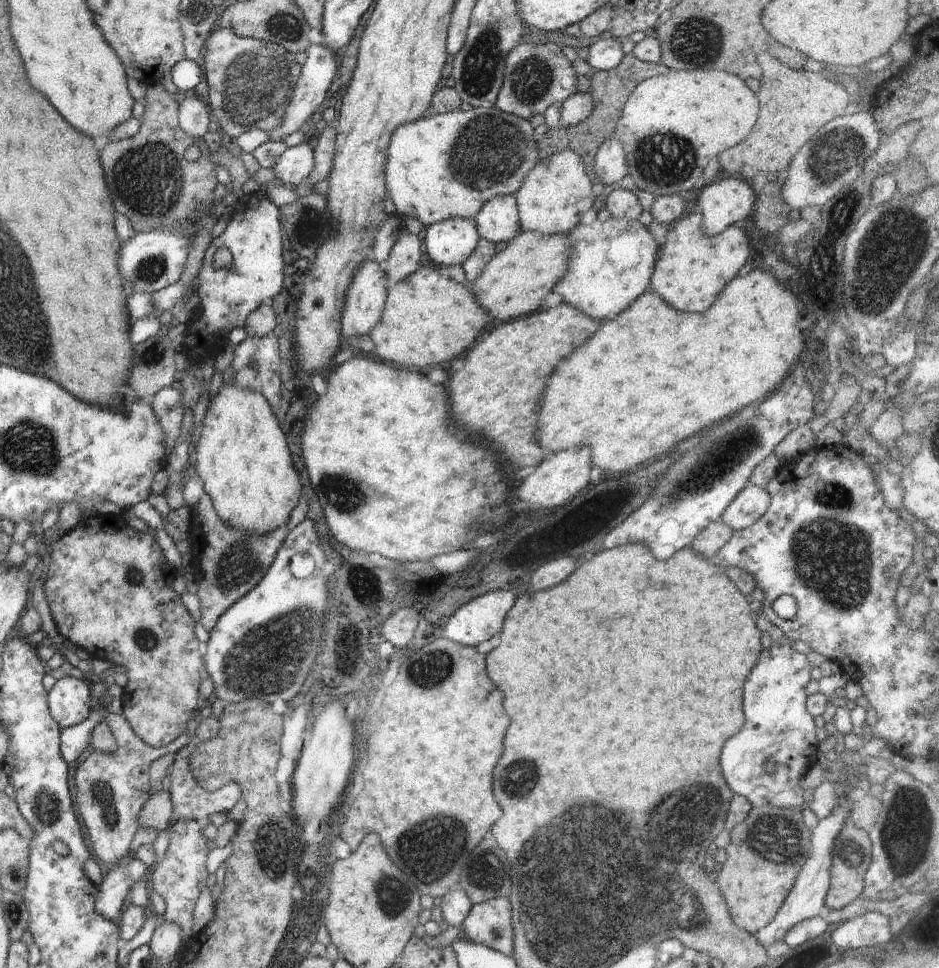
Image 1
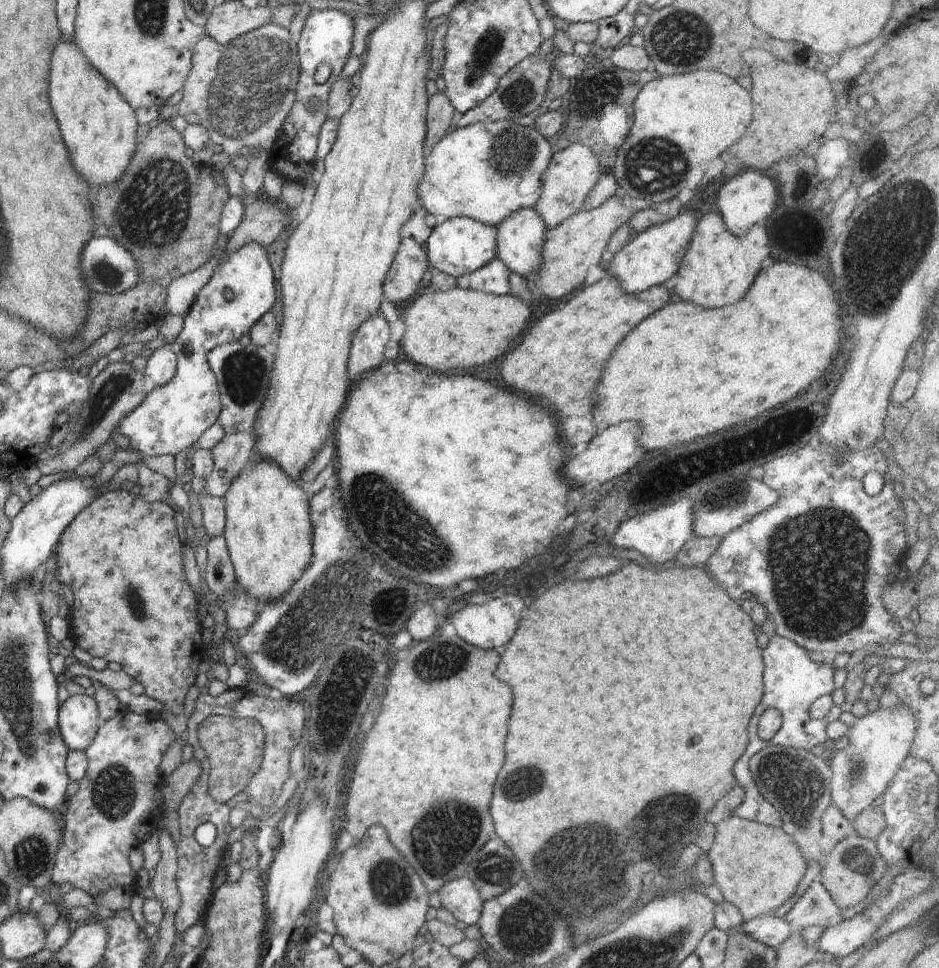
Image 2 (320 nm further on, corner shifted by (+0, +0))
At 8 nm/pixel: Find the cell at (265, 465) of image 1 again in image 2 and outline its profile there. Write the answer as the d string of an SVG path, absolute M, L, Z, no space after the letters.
M257 458L232 478L234 482L228 486L228 491L222 497L226 525L224 536L228 545L228 552L235 571L238 584L252 594L256 600L276 600L284 596L292 588L292 584L302 578L304 570L312 558L312 524L309 516L309 498L303 484L290 478L278 462L270 458Z

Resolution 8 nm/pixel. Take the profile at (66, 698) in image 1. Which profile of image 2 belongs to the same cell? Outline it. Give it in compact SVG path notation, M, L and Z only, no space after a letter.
M76 694L69 696L60 706L58 723L66 747L86 751L103 721L93 698Z

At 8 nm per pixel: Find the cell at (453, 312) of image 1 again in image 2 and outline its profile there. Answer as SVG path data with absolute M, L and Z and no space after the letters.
M426 282L424 284L424 294L417 294L402 304L403 311L401 317L405 325L404 336L400 340L402 358L412 364L421 364L438 372L448 372L448 370L464 370L464 368L474 368L474 366L484 366L488 362L494 362L498 356L502 356L510 342L516 343L525 332L528 324L535 316L532 316L532 306L518 296L494 295L482 291L462 289L456 286L452 290L434 290Z

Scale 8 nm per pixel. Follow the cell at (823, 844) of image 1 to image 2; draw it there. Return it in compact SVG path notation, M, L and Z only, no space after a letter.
M903 703L894 708L880 707L876 712L858 717L849 730L848 745L835 751L829 761L832 772L830 795L844 818L852 822L860 812L873 805L878 796L884 795L902 766L916 734L916 716Z

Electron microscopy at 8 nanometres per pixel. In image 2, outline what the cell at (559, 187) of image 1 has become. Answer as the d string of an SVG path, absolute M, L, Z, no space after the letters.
M583 143L572 144L560 151L554 151L550 164L540 180L540 198L533 207L547 229L559 226L564 220L583 209L588 192L596 186L600 174L603 174L602 164L594 152Z

